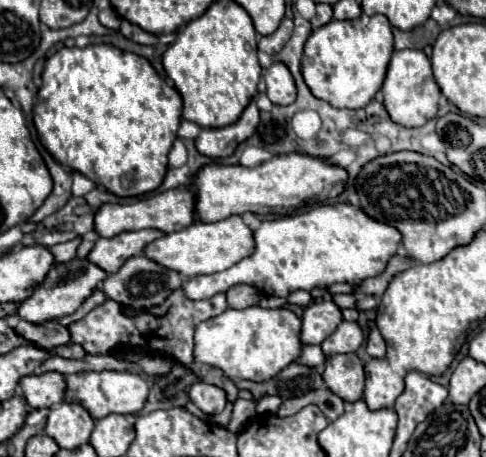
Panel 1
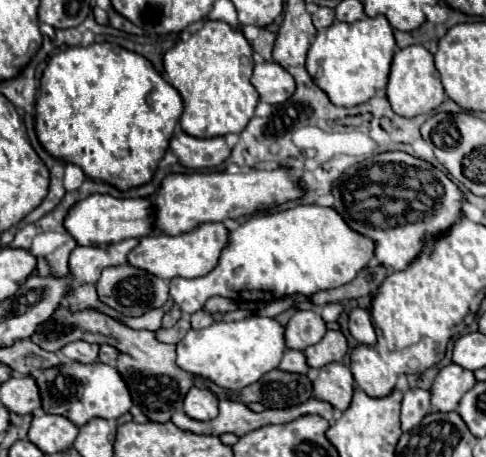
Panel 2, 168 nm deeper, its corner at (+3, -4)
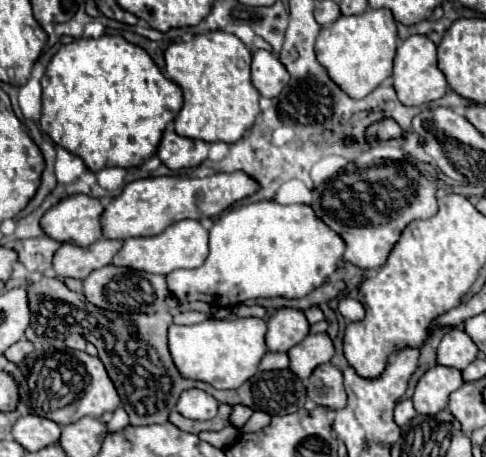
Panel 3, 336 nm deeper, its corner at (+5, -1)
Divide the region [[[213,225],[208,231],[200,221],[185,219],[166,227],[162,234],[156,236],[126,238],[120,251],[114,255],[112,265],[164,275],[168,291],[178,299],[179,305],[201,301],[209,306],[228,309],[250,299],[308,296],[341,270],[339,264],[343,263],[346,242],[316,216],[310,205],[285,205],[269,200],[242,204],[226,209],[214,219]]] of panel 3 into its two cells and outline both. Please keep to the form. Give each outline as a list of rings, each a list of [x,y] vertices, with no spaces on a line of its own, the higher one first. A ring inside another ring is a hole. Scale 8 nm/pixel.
[[[263,200],[260,202],[254,202],[251,204],[242,204],[238,207],[231,207],[226,209],[220,216],[214,219],[214,226],[209,230],[209,254],[204,261],[204,264],[198,268],[193,269],[178,269],[170,272],[165,276],[168,291],[170,295],[175,296],[178,299],[179,305],[185,305],[188,303],[194,303],[195,301],[207,302],[209,306],[224,307],[232,309],[233,306],[243,304],[244,301],[257,298],[274,298],[285,297],[290,299],[298,299],[303,296],[308,296],[310,292],[313,292],[316,288],[321,288],[325,284],[326,280],[333,274],[340,272],[340,263],[343,263],[343,256],[346,250],[346,242],[342,236],[339,236],[332,228],[319,219],[316,216],[313,208],[307,204],[280,204],[276,201]]]
[[[185,219],[166,227],[162,234],[156,236],[126,238],[120,251],[114,255],[112,265],[167,276],[174,270],[202,266],[208,254],[209,231],[200,221]]]

